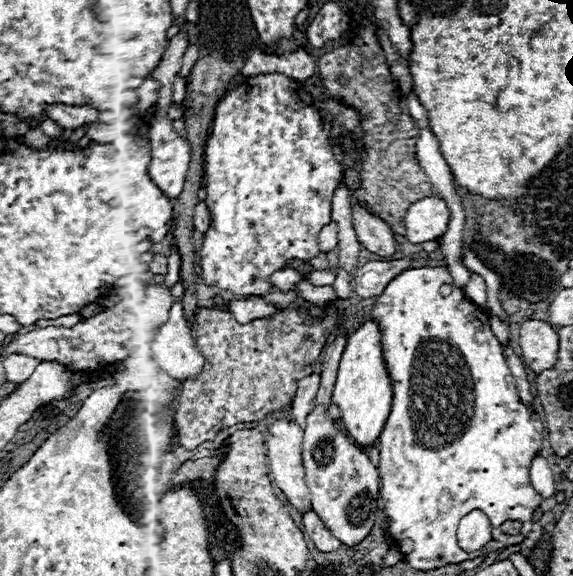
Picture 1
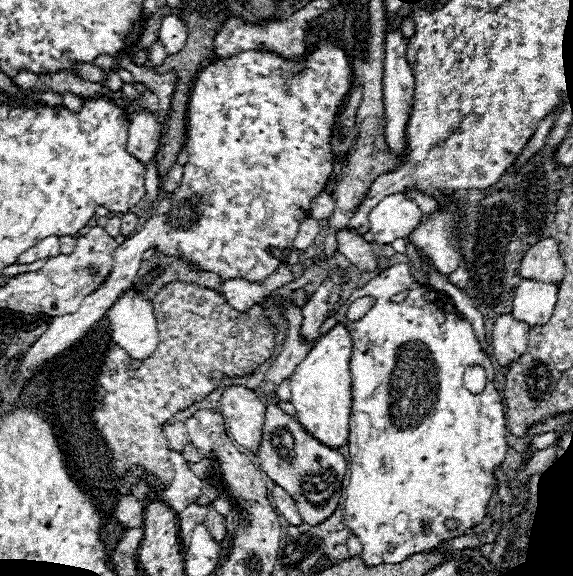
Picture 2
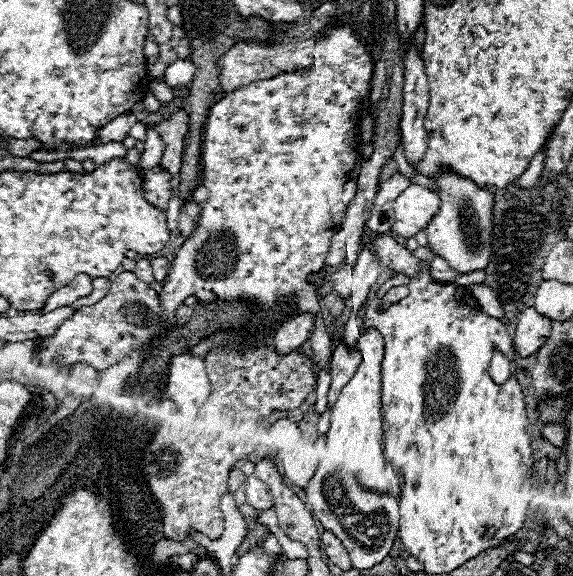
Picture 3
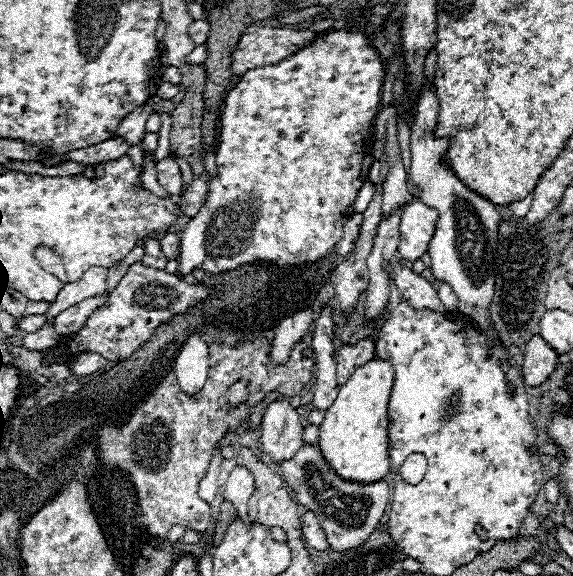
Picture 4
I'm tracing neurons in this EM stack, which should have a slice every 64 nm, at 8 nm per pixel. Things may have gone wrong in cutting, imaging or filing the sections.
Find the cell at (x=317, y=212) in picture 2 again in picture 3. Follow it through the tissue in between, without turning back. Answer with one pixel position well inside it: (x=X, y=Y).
(x=349, y=191)

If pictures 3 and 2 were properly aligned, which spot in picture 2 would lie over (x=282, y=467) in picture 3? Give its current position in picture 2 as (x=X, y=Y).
(x=224, y=421)

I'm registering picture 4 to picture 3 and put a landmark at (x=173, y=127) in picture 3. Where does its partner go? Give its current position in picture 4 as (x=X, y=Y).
(x=187, y=115)

